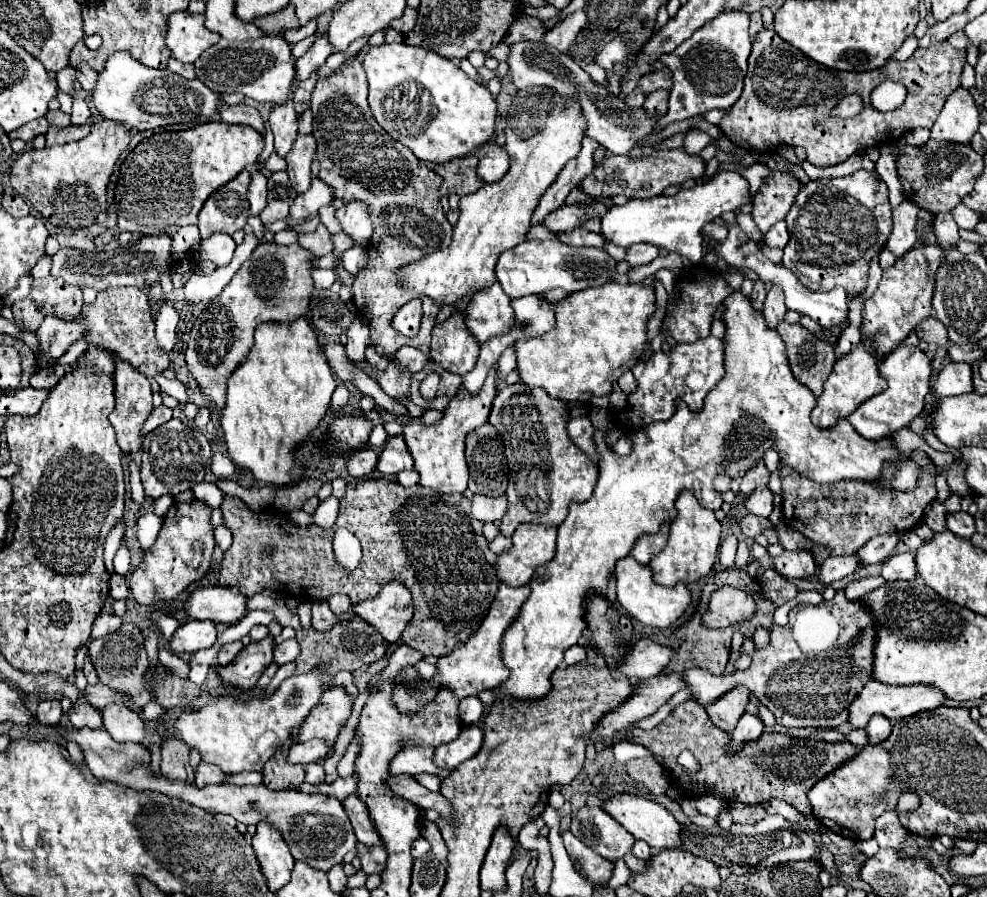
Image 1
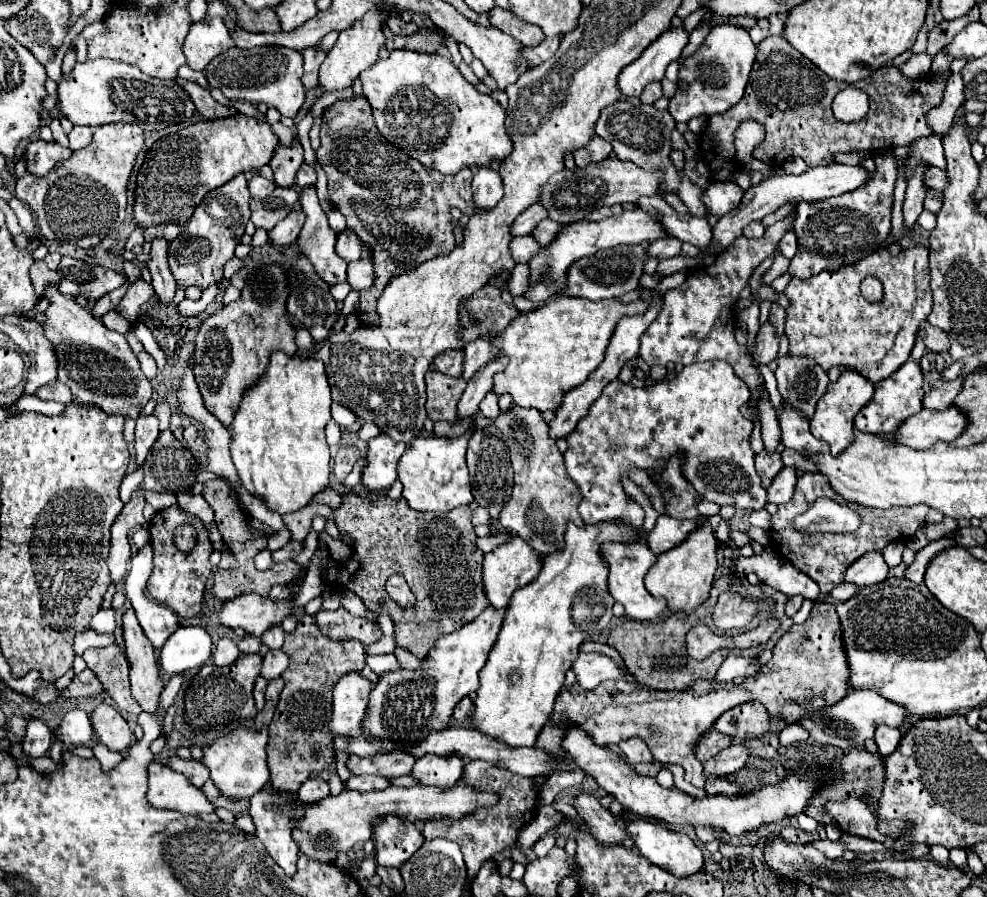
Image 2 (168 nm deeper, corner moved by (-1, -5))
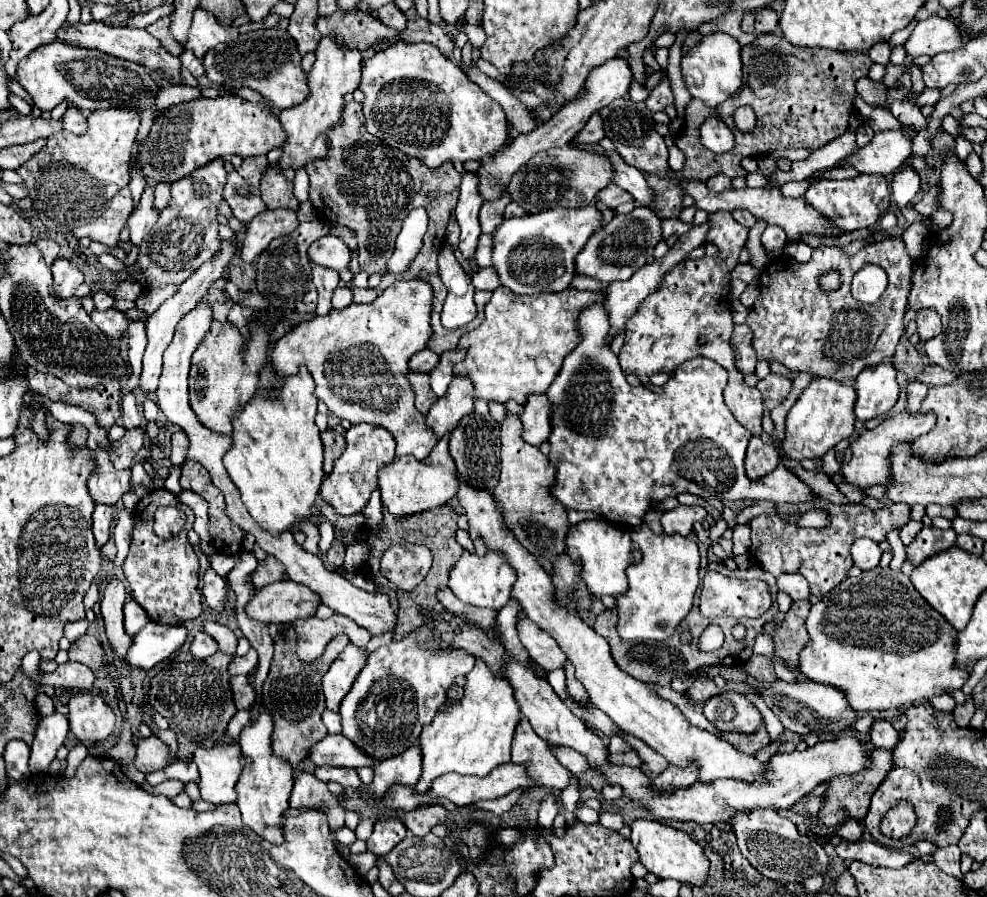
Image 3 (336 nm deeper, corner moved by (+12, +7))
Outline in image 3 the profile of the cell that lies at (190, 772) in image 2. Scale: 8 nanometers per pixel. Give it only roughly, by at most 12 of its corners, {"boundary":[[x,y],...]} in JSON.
{"boundary":[[157,736],[135,744],[133,766],[143,772],[165,768],[169,748]]}

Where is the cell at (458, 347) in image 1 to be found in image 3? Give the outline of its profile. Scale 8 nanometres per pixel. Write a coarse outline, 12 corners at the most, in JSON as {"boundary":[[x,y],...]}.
{"boundary":[[431,350],[417,352],[411,372],[429,372],[437,366],[439,356]]}

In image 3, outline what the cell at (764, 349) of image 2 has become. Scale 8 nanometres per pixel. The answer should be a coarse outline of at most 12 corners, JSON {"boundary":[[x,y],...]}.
{"boundary":[[737,324],[731,336],[737,370],[751,374],[757,356],[751,346],[753,332]]}

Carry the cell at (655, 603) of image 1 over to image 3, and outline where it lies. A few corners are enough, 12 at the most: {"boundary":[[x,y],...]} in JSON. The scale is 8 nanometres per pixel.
{"boundary":[[605,520],[569,526],[565,542],[591,594],[627,590],[627,528]]}

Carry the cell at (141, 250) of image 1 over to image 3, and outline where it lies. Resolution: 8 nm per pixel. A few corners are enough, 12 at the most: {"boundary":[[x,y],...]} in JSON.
{"boundary":[[65,258],[51,266],[53,294],[71,298],[83,274]]}

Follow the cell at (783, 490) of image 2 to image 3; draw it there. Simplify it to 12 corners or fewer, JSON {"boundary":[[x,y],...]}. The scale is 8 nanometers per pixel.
{"boundary":[[815,378],[783,450],[815,460],[855,434],[855,390]]}

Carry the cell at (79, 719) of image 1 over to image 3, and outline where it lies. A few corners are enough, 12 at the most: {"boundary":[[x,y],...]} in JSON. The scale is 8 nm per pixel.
{"boundary":[[55,712],[39,722],[29,758],[45,774],[65,742],[69,720]]}

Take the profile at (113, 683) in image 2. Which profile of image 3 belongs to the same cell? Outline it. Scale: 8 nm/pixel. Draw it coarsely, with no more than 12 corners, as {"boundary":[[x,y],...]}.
{"boundary":[[85,634],[71,644],[69,660],[101,670],[103,646]]}

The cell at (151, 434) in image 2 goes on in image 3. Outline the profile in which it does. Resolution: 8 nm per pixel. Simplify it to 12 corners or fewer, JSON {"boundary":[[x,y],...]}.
{"boundary":[[143,428],[127,430],[119,442],[109,442],[115,468],[131,468],[143,446]]}

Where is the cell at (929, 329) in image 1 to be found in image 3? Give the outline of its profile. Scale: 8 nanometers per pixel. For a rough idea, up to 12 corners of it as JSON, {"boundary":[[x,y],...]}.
{"boundary":[[925,308],[917,312],[921,342],[941,332],[941,316]]}

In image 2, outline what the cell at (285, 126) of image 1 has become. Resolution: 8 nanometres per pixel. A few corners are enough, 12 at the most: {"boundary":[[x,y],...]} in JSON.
{"boundary":[[298,138],[278,144],[270,160],[274,182],[294,186],[302,162]]}

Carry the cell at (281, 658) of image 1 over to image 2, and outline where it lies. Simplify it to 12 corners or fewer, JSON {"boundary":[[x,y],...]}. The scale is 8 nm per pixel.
{"boundary":[[282,650],[264,656],[262,676],[280,678],[290,658]]}

